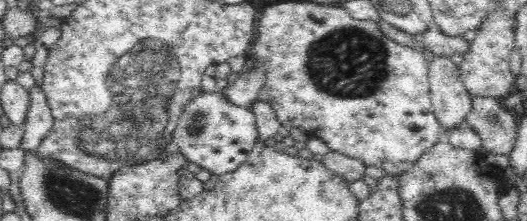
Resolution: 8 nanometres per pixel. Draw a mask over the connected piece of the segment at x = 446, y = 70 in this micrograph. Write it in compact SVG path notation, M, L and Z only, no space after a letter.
M435 56L429 63L431 103L436 121L445 131L452 131L467 120L472 96L465 87L459 67L448 56Z

